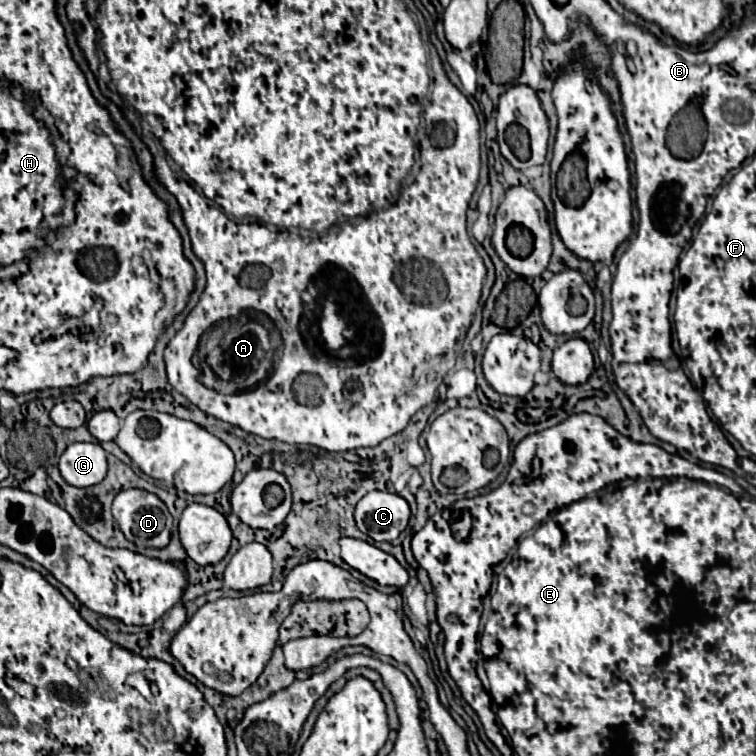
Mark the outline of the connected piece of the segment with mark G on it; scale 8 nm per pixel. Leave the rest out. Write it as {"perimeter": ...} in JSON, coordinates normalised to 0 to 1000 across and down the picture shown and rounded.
{"perimeter":[[[128,585],[94,587],[78,608],[78,624],[99,646],[126,643],[142,630],[142,601]]]}

